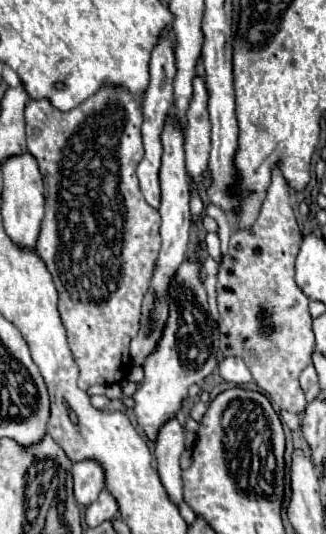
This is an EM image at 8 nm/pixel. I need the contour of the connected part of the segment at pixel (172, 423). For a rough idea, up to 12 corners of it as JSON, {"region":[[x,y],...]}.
{"region":[[173,417],[157,433],[159,477],[171,501],[183,499],[179,457],[185,431]]}

